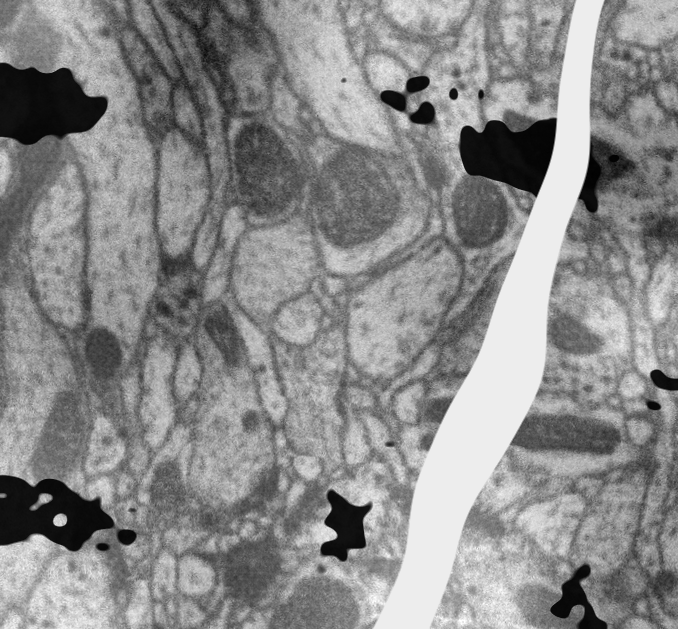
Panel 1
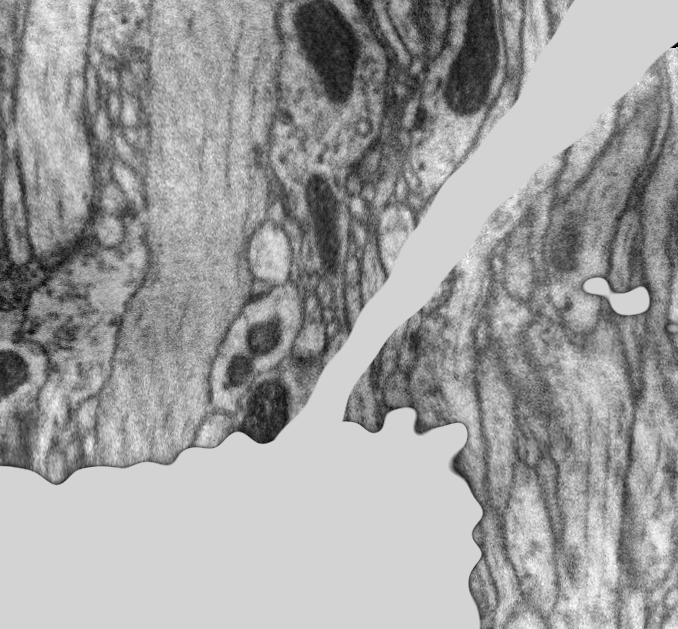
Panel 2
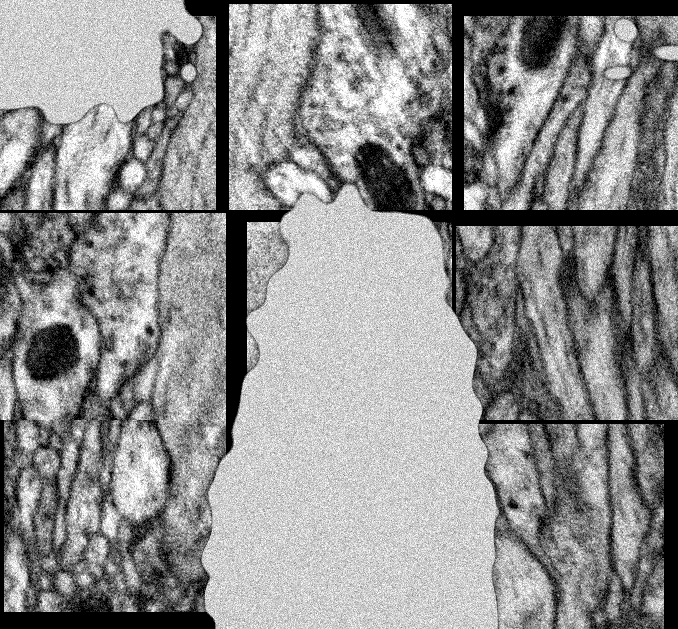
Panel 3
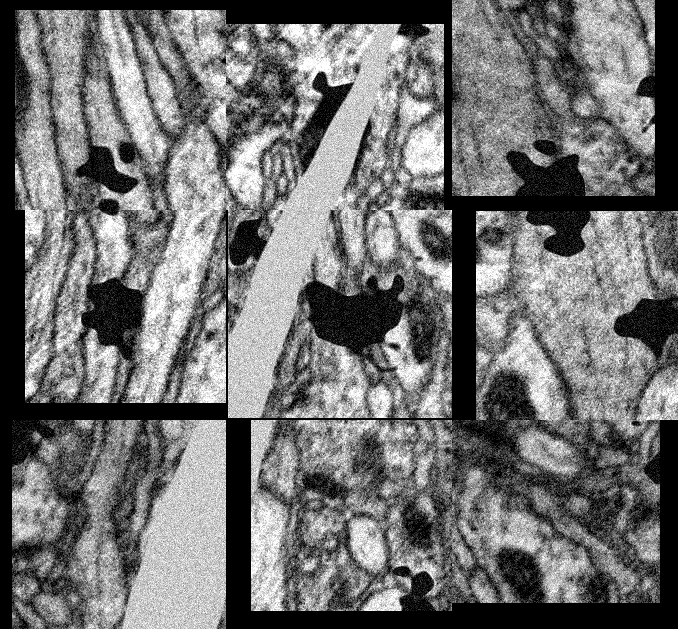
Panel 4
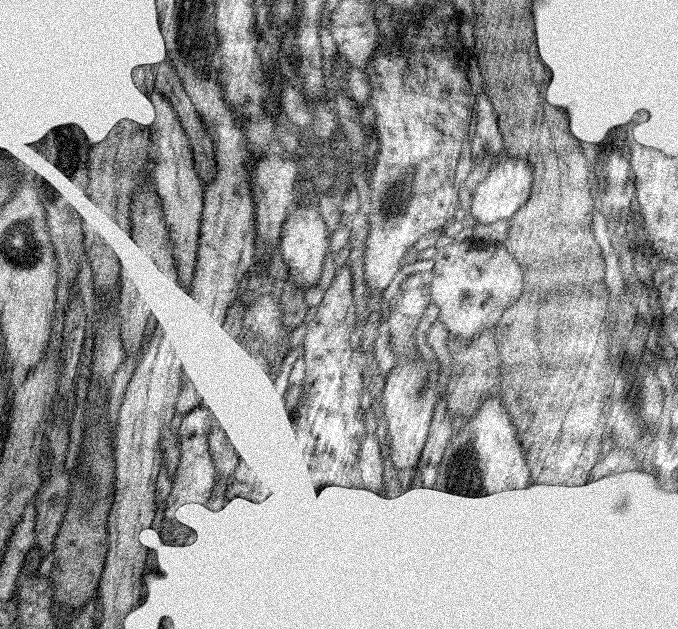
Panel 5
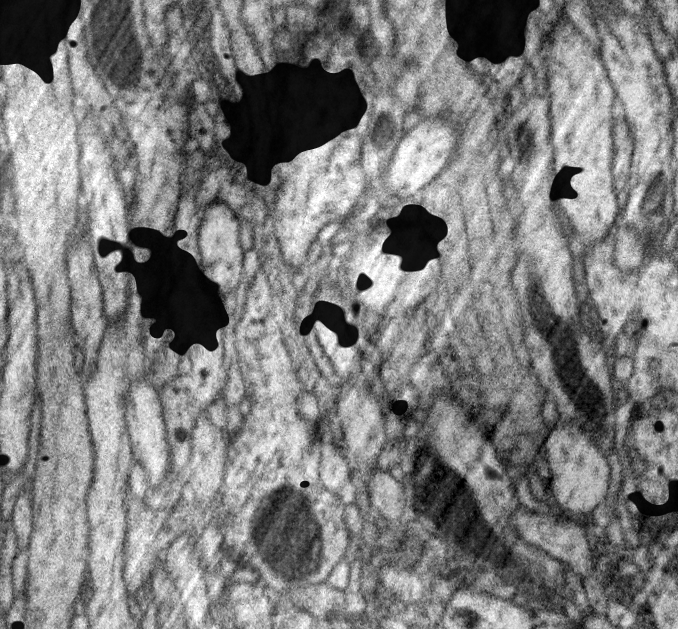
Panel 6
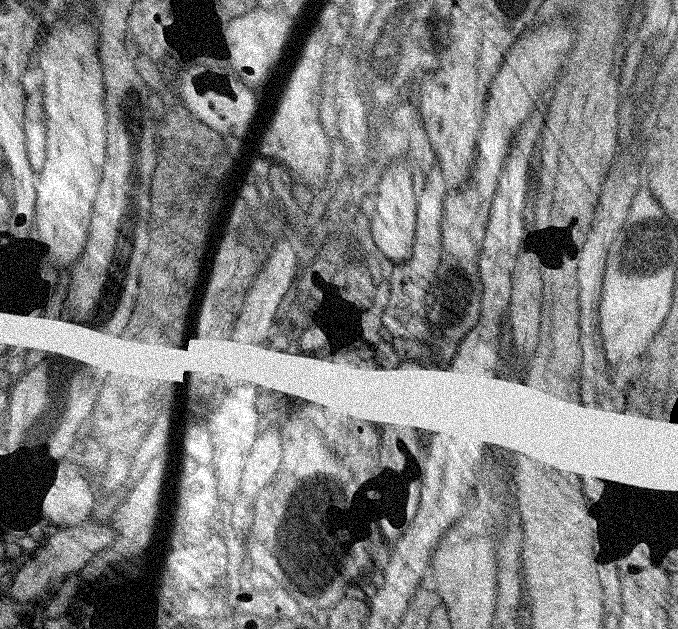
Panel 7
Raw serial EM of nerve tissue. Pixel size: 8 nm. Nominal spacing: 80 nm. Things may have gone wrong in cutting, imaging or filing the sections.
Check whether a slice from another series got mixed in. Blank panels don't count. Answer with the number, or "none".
1

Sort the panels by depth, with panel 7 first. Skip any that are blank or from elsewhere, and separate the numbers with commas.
7, 6, 5, 4, 3, 2

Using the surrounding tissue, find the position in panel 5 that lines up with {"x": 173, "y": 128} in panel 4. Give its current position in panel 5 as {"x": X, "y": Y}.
{"x": 209, "y": 189}

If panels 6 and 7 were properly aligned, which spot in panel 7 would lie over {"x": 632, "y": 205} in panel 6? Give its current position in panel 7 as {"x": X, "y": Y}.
{"x": 22, "y": 178}

